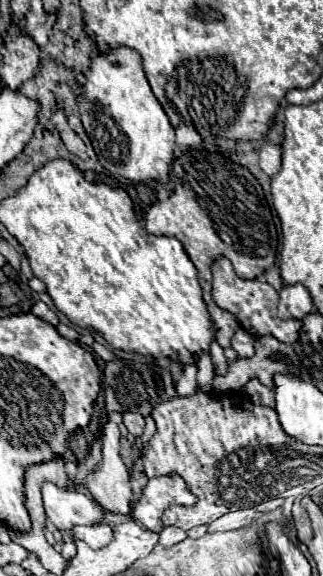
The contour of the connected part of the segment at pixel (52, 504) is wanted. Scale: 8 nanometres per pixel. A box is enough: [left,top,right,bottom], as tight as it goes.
[41,482,101,530]

